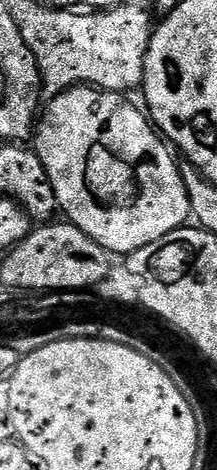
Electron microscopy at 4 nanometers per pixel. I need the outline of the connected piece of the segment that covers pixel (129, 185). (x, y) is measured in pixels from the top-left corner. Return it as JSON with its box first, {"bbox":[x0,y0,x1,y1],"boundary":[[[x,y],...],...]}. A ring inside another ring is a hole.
{"bbox":[35,85,191,257],"boundary":[[[88,85],[72,87],[63,93],[59,93],[54,99],[50,99],[44,104],[43,114],[35,127],[35,139],[37,135],[35,150],[47,169],[49,184],[55,189],[57,206],[63,212],[63,215],[65,211],[64,218],[79,229],[83,229],[83,233],[87,233],[87,237],[95,240],[100,247],[105,248],[106,251],[114,256],[122,255],[122,257],[128,257],[133,252],[143,249],[143,245],[151,245],[163,237],[167,237],[167,233],[177,231],[181,227],[186,226],[191,219],[187,189],[183,185],[183,177],[181,176],[178,160],[173,160],[174,152],[170,150],[166,140],[162,138],[157,128],[153,126],[148,114],[140,106],[137,108],[129,99],[132,98],[126,97],[122,92],[105,91],[102,87],[90,87]]]}

